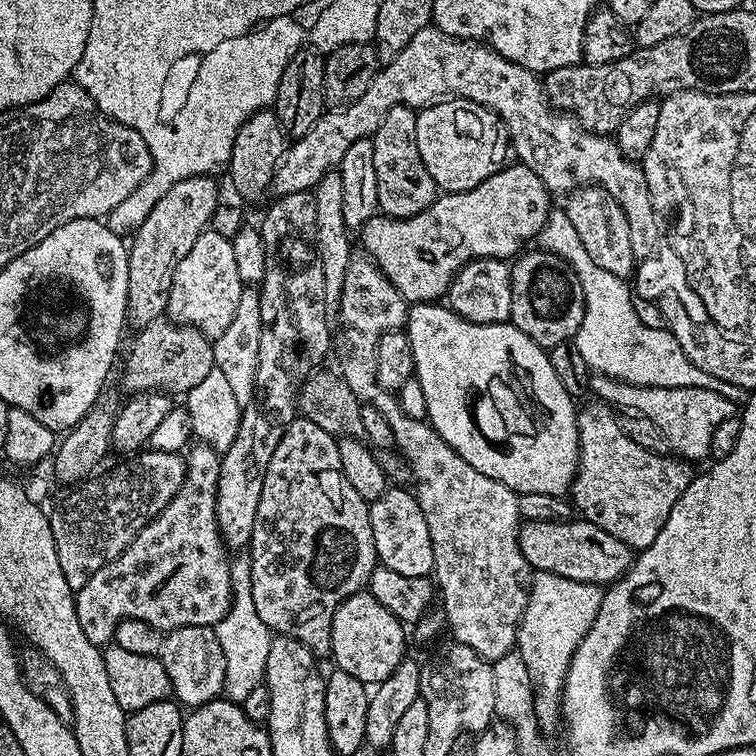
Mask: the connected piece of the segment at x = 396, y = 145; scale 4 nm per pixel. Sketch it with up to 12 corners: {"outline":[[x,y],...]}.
{"outline":[[417,109],[386,114],[370,137],[378,209],[405,220],[436,201],[418,154]]}

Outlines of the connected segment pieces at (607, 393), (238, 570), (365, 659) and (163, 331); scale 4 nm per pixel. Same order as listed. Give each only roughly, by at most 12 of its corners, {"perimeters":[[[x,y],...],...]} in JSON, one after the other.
{"perimeters":[[[591,377],[597,401],[650,418],[688,462],[738,405],[698,386]],[[247,559],[214,626],[224,692],[242,704],[263,683],[273,633],[254,607]],[[371,592],[332,619],[331,659],[366,686],[406,659],[405,625]],[[168,318],[141,327],[128,394],[187,394],[210,374],[213,341]]]}

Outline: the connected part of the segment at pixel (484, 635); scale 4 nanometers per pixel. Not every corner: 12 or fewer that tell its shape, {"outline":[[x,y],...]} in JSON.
{"outline":[[364,254],[338,303],[338,372],[408,461],[453,639],[516,648],[520,498],[376,381],[408,301]]}

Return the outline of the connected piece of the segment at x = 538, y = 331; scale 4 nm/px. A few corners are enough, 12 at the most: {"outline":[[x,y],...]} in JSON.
{"outline":[[563,258],[511,265],[511,323],[541,348],[569,343],[584,299]]}

